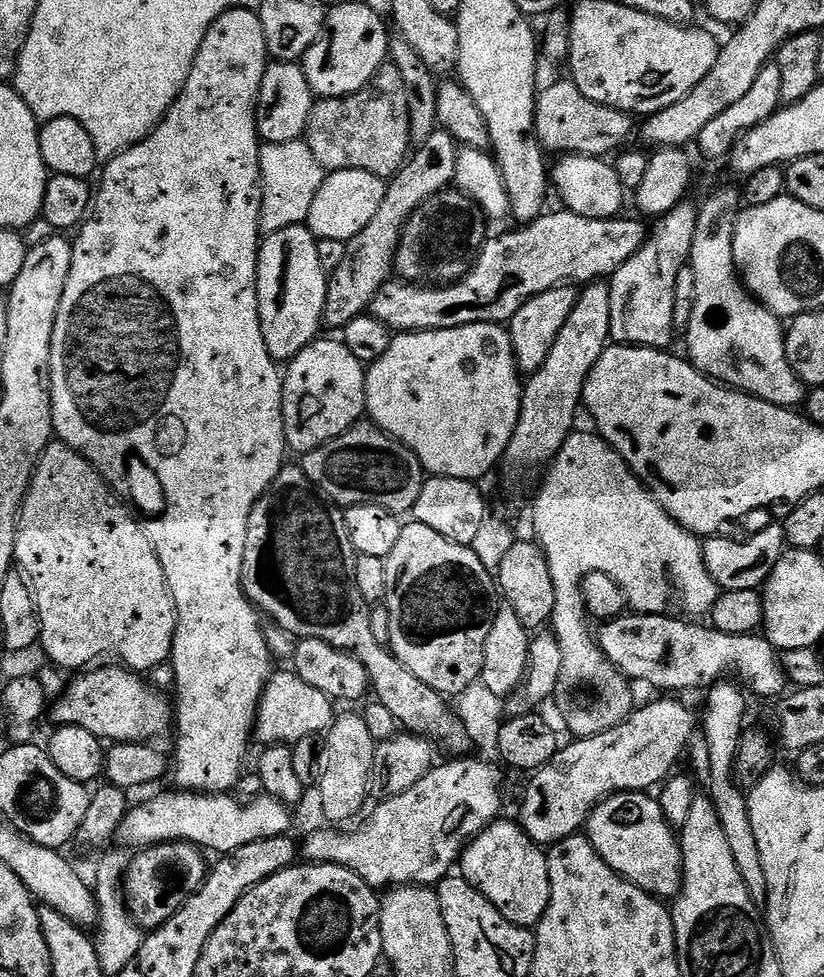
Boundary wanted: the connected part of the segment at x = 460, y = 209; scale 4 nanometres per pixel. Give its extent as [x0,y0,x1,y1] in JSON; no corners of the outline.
[395,190,489,286]

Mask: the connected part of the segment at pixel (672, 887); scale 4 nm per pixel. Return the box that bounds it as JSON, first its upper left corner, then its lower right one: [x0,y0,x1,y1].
[586,791,684,902]

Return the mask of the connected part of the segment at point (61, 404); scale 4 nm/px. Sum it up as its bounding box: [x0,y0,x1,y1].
[52,8,286,794]

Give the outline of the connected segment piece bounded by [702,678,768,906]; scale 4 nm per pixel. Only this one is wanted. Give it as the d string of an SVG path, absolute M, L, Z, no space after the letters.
M725 678L707 689L708 705L704 708L704 718L702 714L702 734L704 730L704 740L708 743L708 772L712 775L710 799L718 810L718 822L722 822L722 830L734 854L734 863L742 874L742 882L746 882L746 890L750 890L750 898L764 906L768 903L766 866L762 866L762 854L758 854L758 838L754 838L754 826L750 826L747 795L736 783L734 775L740 740L746 731L744 715L748 712L748 700L744 697L745 689L739 683L731 684L730 681Z

